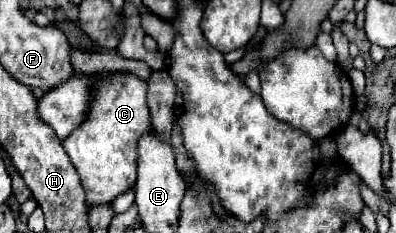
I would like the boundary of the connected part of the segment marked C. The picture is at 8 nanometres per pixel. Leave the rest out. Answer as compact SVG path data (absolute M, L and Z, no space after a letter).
M105 73L93 89L93 101L85 123L75 129L63 147L79 173L85 189L85 203L109 205L121 193L135 187L137 181L137 141L151 133L151 115L147 107L147 83L131 73Z

